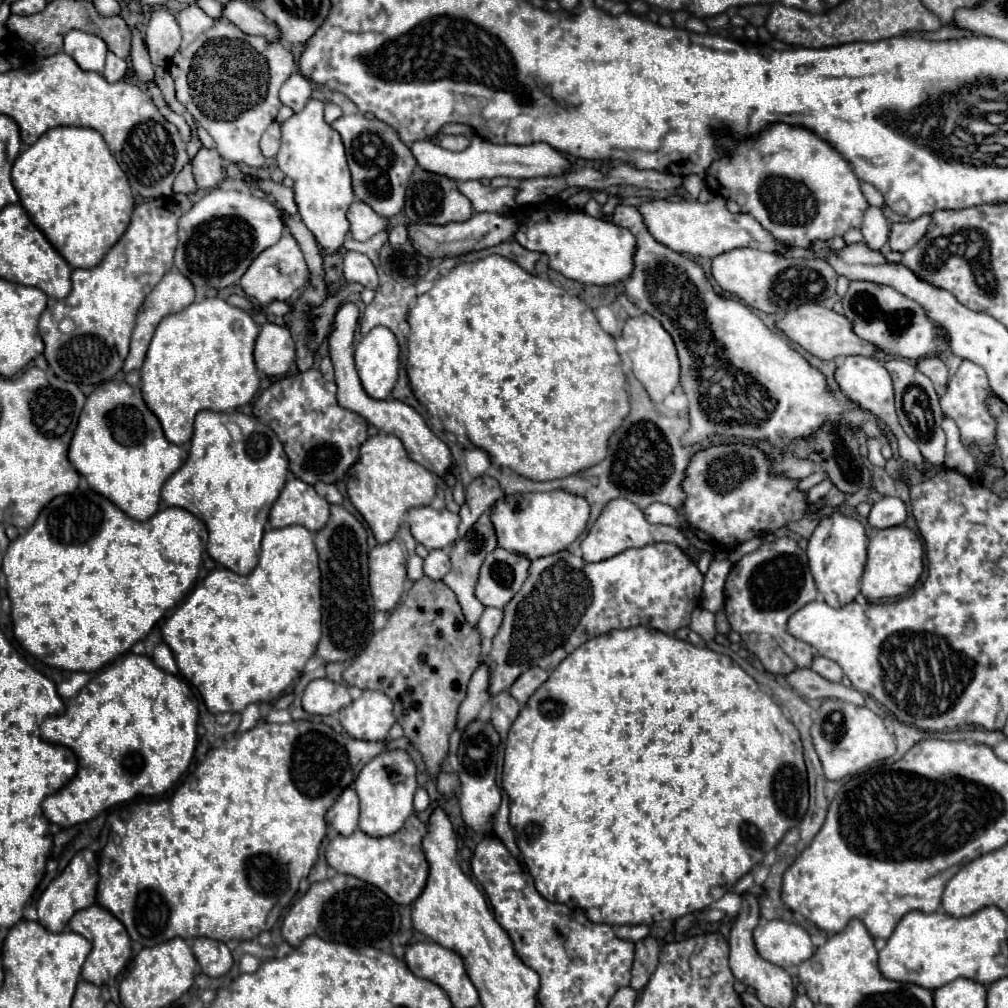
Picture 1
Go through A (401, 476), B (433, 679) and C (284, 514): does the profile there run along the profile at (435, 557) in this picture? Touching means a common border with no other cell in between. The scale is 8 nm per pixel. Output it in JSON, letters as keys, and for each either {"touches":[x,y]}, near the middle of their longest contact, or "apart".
{"A":"apart","B":{"touches":[431,578]},"C":"apart"}

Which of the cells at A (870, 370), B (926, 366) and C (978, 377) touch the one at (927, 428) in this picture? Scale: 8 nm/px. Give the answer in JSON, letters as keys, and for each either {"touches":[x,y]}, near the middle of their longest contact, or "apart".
{"A":{"touches":[897,416]},"B":{"touches":[927,377]},"C":{"touches":[940,407]}}

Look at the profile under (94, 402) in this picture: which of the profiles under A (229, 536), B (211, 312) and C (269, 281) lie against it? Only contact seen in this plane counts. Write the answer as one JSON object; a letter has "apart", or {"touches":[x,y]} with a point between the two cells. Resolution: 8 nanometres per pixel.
{"A":{"touches":[171,475]},"B":{"touches":[158,420]},"C":"apart"}

